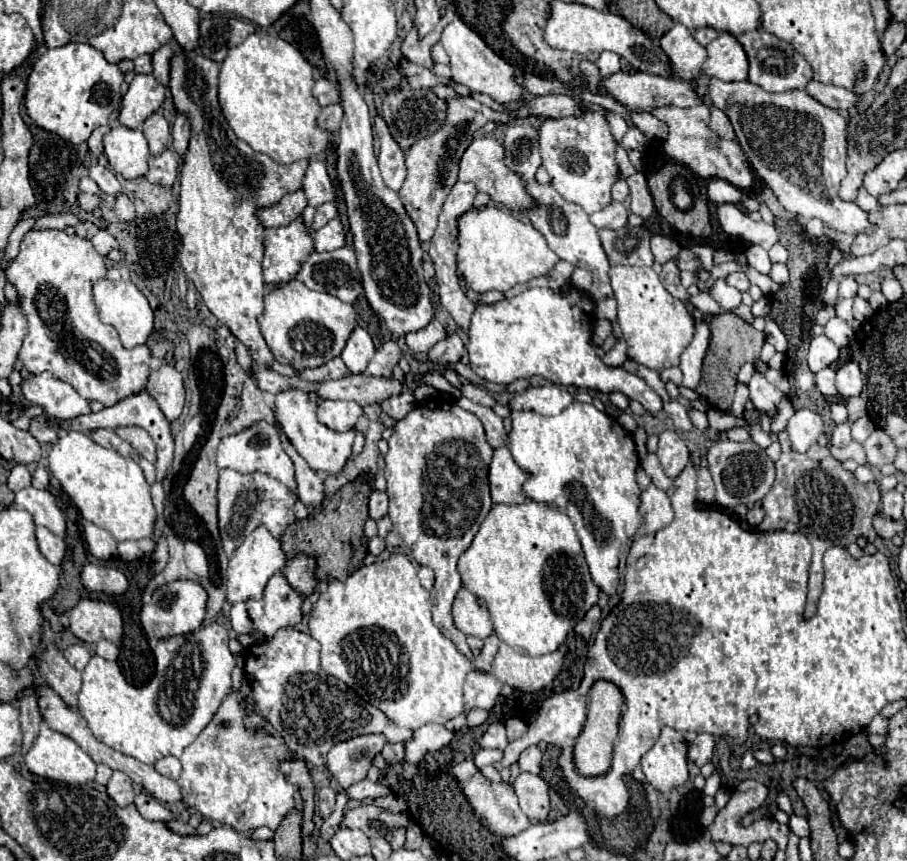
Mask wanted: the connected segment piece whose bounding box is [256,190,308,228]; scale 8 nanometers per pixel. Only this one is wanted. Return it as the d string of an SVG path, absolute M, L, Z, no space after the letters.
M296 190L292 194L286 194L278 204L274 206L264 206L256 210L256 218L266 226L286 226L290 220L294 220L296 216L302 214L302 210L306 208L306 196L302 194L302 190Z

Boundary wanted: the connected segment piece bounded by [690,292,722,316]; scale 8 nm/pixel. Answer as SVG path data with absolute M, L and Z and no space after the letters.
M700 292L698 296L694 296L694 298L690 298L690 302L698 308L698 310L702 310L702 314L704 316L714 316L714 314L720 314L722 312L722 308L706 294L706 292Z

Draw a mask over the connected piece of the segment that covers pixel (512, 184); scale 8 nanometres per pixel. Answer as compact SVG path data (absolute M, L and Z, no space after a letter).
M484 136L484 138L474 138L472 144L466 148L464 156L460 158L460 180L464 182L474 182L478 192L486 192L496 204L504 204L510 210L526 210L534 202L524 190L524 182L520 176L510 172L504 164L504 148L496 138Z

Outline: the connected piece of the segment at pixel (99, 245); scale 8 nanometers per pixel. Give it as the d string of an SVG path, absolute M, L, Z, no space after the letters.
M98 230L98 234L92 238L92 244L94 244L94 248L96 248L102 256L106 256L110 250L114 250L114 248L120 246L118 240L116 240L108 230Z

